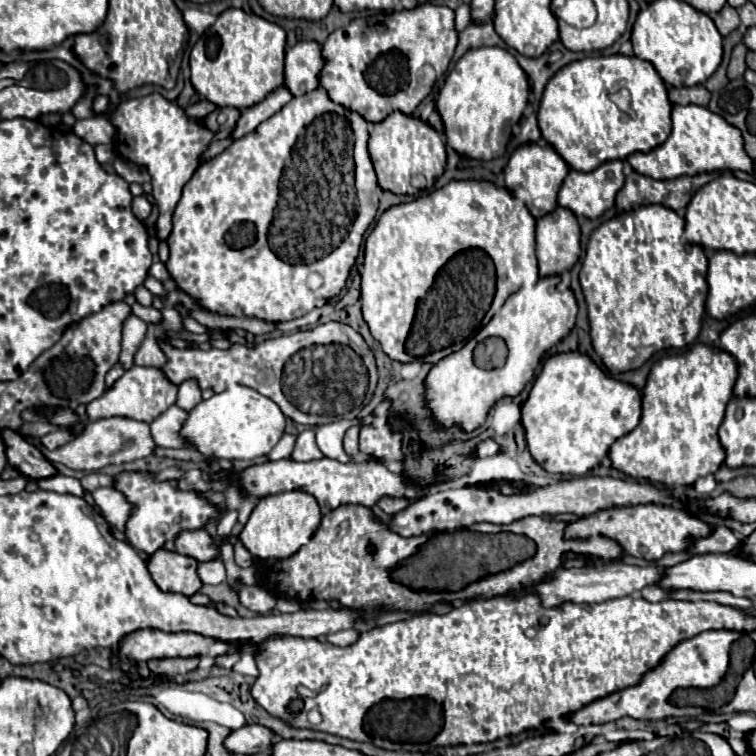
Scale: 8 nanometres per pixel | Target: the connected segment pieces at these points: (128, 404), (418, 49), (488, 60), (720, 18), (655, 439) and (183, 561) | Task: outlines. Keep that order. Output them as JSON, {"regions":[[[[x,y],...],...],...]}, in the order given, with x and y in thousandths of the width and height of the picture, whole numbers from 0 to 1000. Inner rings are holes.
{"regions":[[[[176,483],[157,499],[149,512],[139,515],[134,525],[115,536],[118,554],[136,554],[136,552],[171,552],[179,557],[200,560],[216,544],[221,544],[234,528],[234,512],[218,499],[218,493],[208,485],[181,485]]],[[[562,4],[549,9],[546,15],[525,15],[525,17],[496,17],[485,22],[467,25],[459,36],[443,38],[425,62],[427,73],[427,91],[422,94],[422,115],[427,115],[438,134],[475,149],[483,160],[501,163],[515,149],[530,147],[544,152],[549,142],[570,123],[570,115],[562,115],[552,104],[552,94],[560,86],[570,86],[575,99],[583,102],[594,81],[602,70],[604,60],[604,41],[602,41],[602,17],[594,9]]],[[[660,62],[623,65],[623,70],[615,70],[591,99],[589,115],[578,128],[578,147],[589,165],[591,192],[607,205],[631,213],[665,208],[671,197],[671,171],[676,171],[689,157],[697,134],[697,99],[673,67]],[[671,123],[681,123],[679,131],[673,131],[673,142]]],[[[959,7],[951,17],[943,20],[943,28],[954,46],[964,46],[970,38],[978,36],[978,17],[975,17],[975,12]]],[[[927,454],[903,470],[885,470],[869,478],[861,485],[856,509],[851,515],[851,528],[848,528],[851,546],[845,562],[827,578],[816,581],[806,594],[806,607],[811,618],[832,631],[877,639],[882,644],[917,642],[925,631],[943,628],[959,607],[959,597],[951,586],[948,567],[956,557],[959,538],[970,522],[972,501],[975,501],[972,475],[959,464],[943,464],[940,459]]],[[[216,724],[197,737],[194,753],[213,782],[239,784],[253,790],[269,774],[261,761],[261,742],[255,737],[221,729]]]]}

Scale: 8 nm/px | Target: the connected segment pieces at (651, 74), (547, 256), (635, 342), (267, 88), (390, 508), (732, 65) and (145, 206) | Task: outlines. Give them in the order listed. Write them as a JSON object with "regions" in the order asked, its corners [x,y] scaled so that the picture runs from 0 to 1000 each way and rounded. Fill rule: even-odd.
{"regions":[[[[806,73],[806,75],[776,75],[776,78],[769,78],[769,81],[758,81],[758,83],[753,83],[753,86],[747,86],[742,94],[737,94],[734,97],[734,102],[724,110],[724,115],[721,115],[721,123],[718,123],[718,128],[713,140],[713,171],[716,179],[718,179],[718,184],[742,205],[742,210],[755,221],[755,224],[761,224],[761,226],[782,226],[782,224],[790,224],[795,216],[800,216],[800,213],[813,213],[813,210],[829,210],[835,202],[856,202],[856,200],[861,200],[864,194],[869,194],[869,192],[874,192],[882,181],[885,181],[885,176],[888,176],[888,136],[885,136],[885,131],[882,131],[882,118],[880,118],[880,110],[874,107],[874,102],[866,97],[866,89],[861,86],[861,83],[856,83],[856,81],[851,81],[851,78],[845,78],[845,75],[827,75],[827,73]],[[821,115],[829,115],[829,120],[835,123],[835,142],[837,142],[837,147],[840,147],[840,155],[813,155],[813,152],[808,152],[808,149],[819,149],[821,152],[821,147],[811,147],[811,134],[806,131],[806,126],[808,123],[816,123]]],[[[745,274],[710,290],[713,366],[742,364],[755,356],[769,335],[763,287]]],[[[851,271],[837,282],[827,282],[827,284],[816,284],[811,290],[806,290],[803,295],[792,298],[776,321],[776,335],[774,335],[774,345],[766,361],[766,374],[776,398],[778,423],[780,431],[780,446],[784,451],[784,462],[787,467],[795,472],[798,483],[808,491],[808,493],[824,493],[824,491],[835,491],[835,488],[845,488],[864,467],[874,464],[874,462],[903,462],[914,454],[919,454],[925,435],[927,435],[927,419],[933,414],[933,396],[935,396],[937,377],[933,372],[935,364],[935,340],[930,335],[930,329],[925,324],[914,324],[906,313],[906,292],[890,279],[882,276],[877,271]]],[[[319,12],[295,15],[253,65],[253,112],[290,144],[327,144],[374,112],[377,41]]],[[[504,657],[504,660],[499,663],[499,668],[501,668],[512,681],[517,681],[517,679],[525,679],[528,673],[536,673],[536,671],[541,668],[541,663],[538,663],[538,660],[528,660],[528,657]]],[[[983,57],[972,60],[970,73],[967,73],[967,81],[964,81],[964,91],[962,91],[962,102],[964,104],[983,102],[985,91],[988,91],[988,86],[985,86],[985,70],[988,70],[988,62]]],[[[189,258],[187,261],[176,261],[173,276],[176,276],[176,282],[179,282],[179,287],[184,292],[192,292],[197,287],[197,282],[200,282],[200,269]]]]}

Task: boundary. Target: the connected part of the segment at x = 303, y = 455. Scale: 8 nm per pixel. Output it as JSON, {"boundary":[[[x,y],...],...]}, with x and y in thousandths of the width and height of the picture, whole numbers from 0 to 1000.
{"boundary":[[[403,567],[396,573],[390,594],[385,599],[388,610],[414,610],[414,607],[427,607],[427,599],[422,597],[417,586],[417,573],[414,567]]]}

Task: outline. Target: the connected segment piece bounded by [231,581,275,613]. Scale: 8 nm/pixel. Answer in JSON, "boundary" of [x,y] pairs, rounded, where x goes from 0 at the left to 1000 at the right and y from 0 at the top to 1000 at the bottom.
{"boundary":[[[311,769],[306,774],[306,779],[316,787],[316,795],[321,803],[340,808],[340,811],[356,811],[358,806],[364,806],[364,792],[345,776],[327,776],[319,769]]]}

